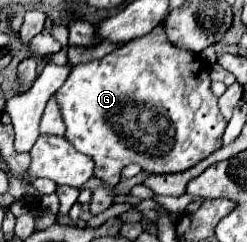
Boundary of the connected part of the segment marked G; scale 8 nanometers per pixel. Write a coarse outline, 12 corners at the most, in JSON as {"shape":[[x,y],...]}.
{"shape":[[164,22],[58,90],[94,160],[90,212],[120,170],[184,172],[222,148],[210,66]]}

